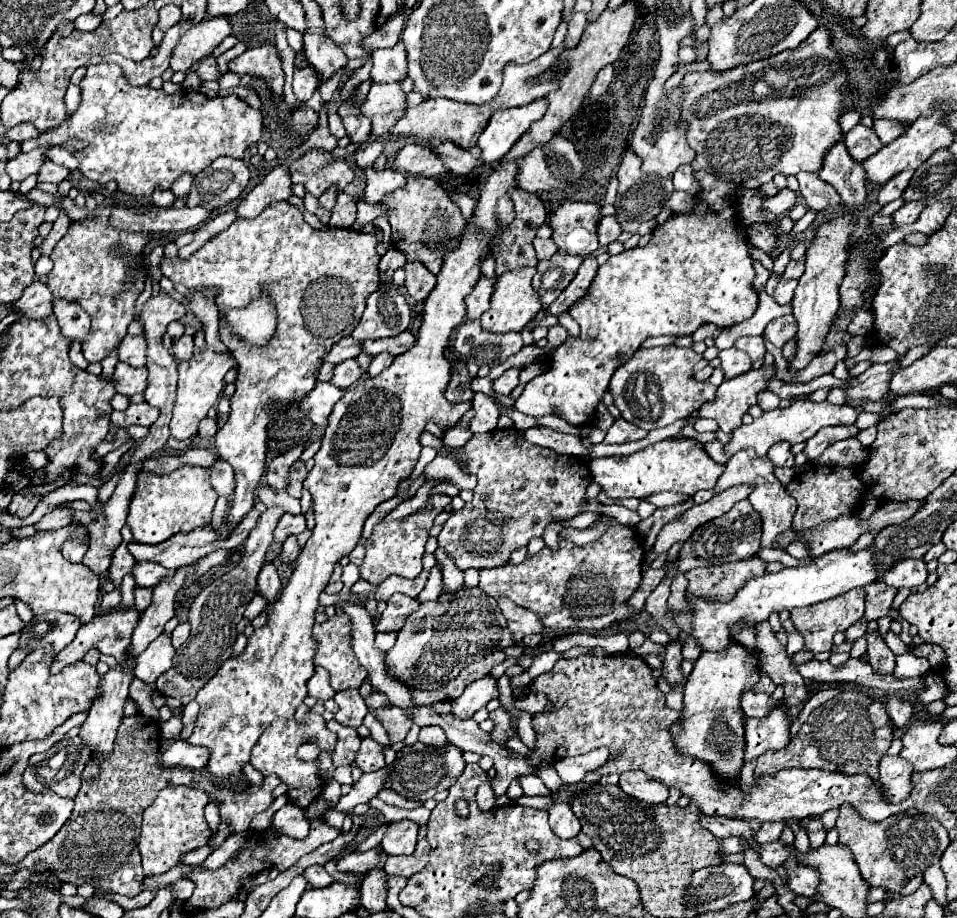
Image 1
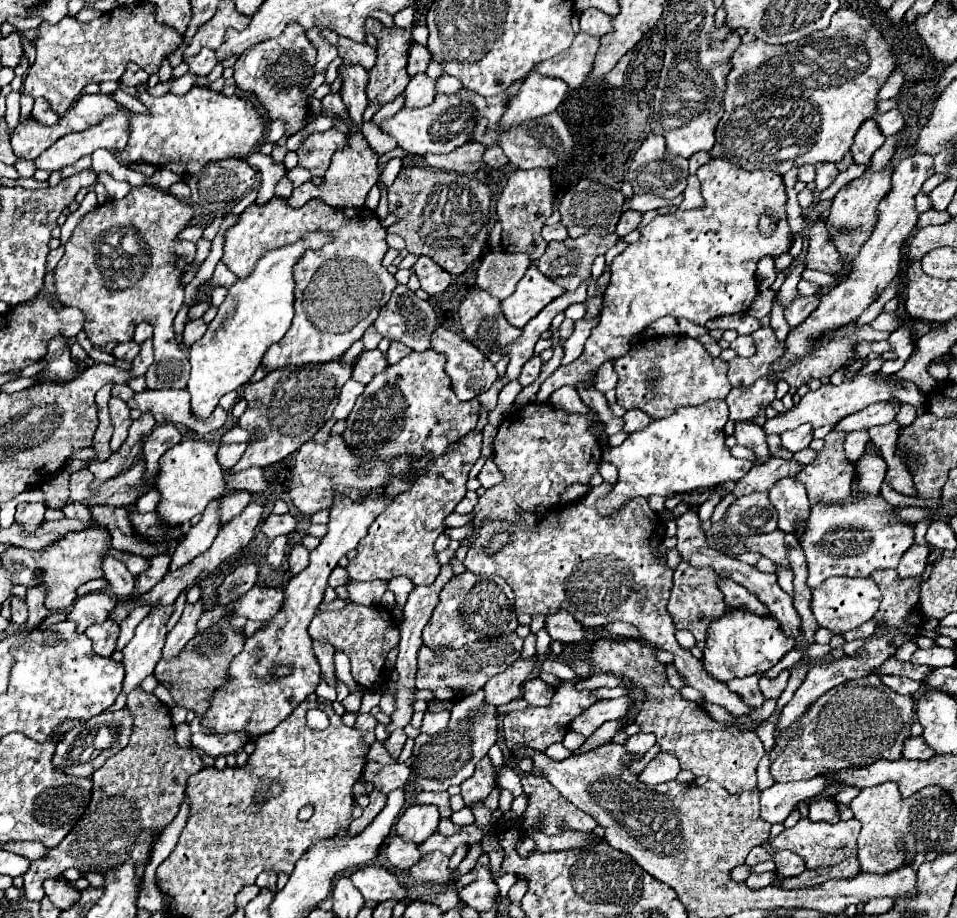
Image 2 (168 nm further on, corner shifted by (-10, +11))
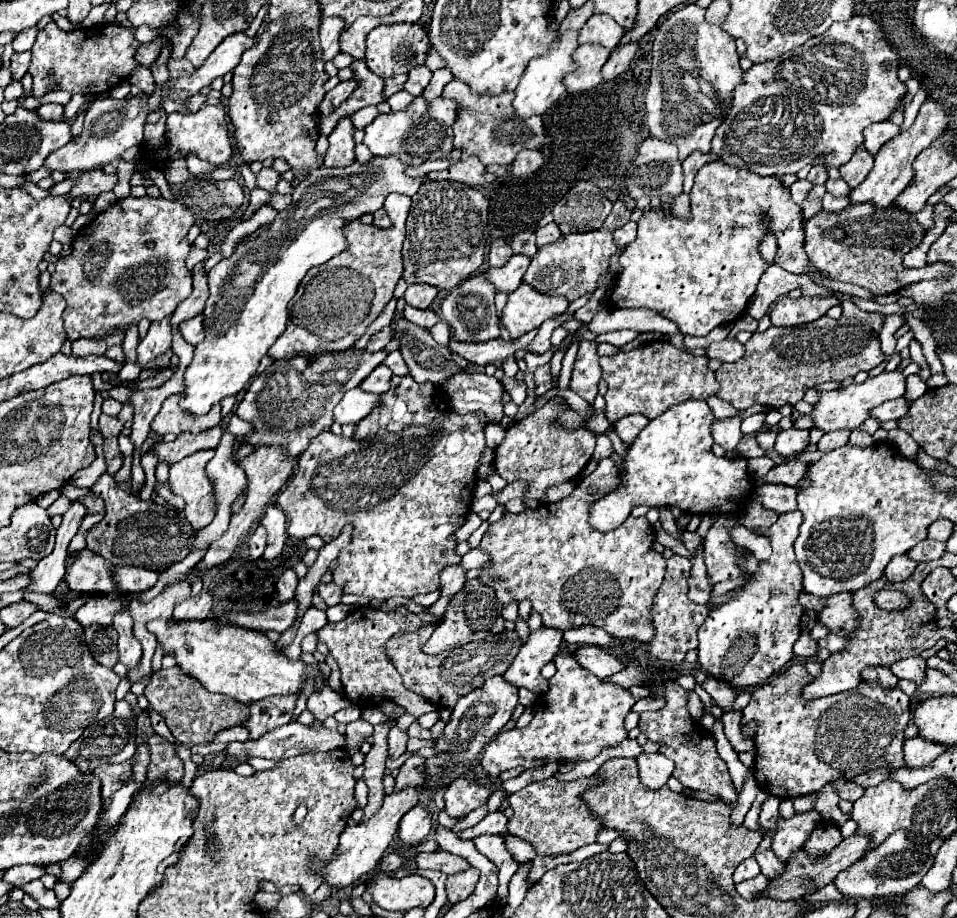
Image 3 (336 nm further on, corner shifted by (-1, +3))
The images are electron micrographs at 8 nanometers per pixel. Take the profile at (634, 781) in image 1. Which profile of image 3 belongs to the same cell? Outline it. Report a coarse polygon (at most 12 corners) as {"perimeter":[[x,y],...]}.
{"perimeter":[[637,756],[639,778],[649,790],[667,784],[675,764],[667,756]]}

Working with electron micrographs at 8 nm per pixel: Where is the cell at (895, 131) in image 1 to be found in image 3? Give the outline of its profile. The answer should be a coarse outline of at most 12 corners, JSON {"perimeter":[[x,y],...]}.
{"perimeter":[[893,122],[865,128],[865,148],[875,156],[879,148],[899,134]]}

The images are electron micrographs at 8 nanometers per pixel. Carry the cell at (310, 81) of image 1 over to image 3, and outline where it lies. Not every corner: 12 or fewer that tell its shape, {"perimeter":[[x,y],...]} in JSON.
{"perimeter":[[325,18],[319,26],[323,60],[339,54],[339,18]]}

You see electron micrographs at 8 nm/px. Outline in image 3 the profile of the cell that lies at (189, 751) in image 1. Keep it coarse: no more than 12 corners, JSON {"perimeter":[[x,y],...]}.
{"perimeter":[[289,722],[259,740],[231,742],[227,756],[283,760],[345,748],[329,728]]}

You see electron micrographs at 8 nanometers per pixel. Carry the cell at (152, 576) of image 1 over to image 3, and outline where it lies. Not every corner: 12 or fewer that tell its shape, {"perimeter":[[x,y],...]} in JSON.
{"perimeter":[[89,548],[67,568],[75,592],[115,592],[113,564]]}

